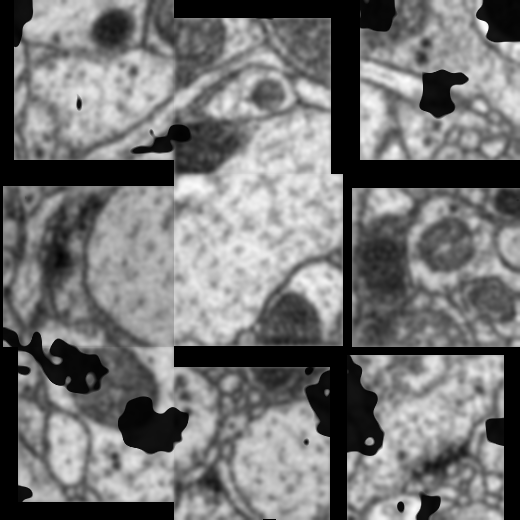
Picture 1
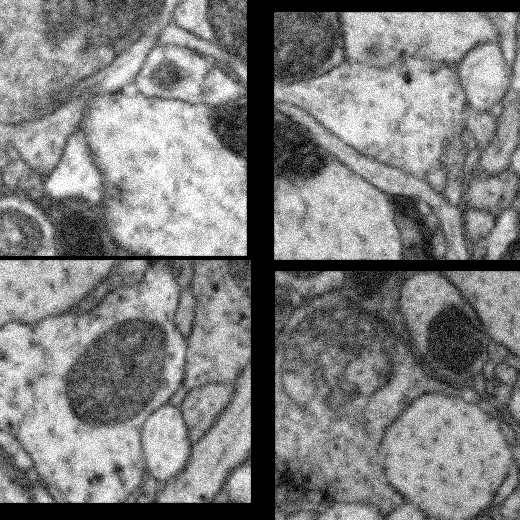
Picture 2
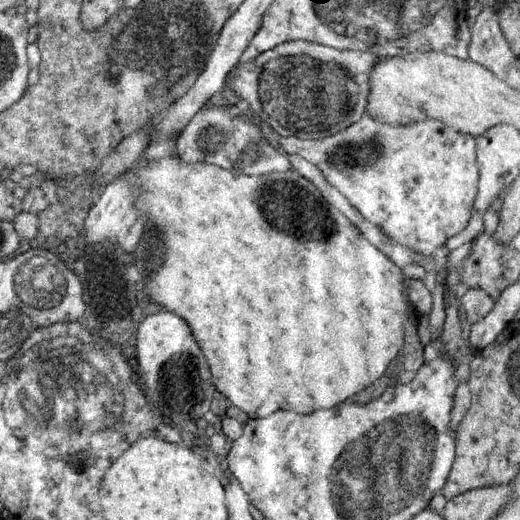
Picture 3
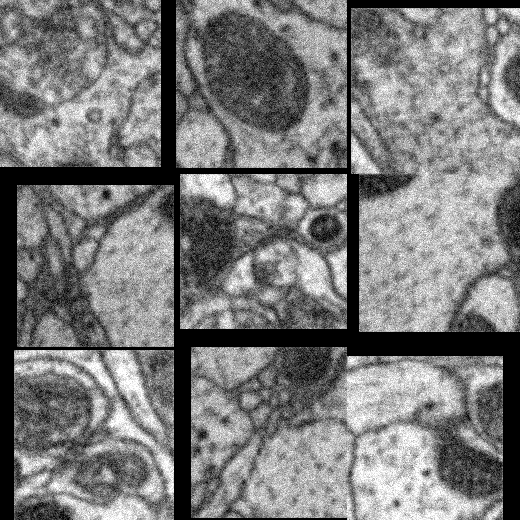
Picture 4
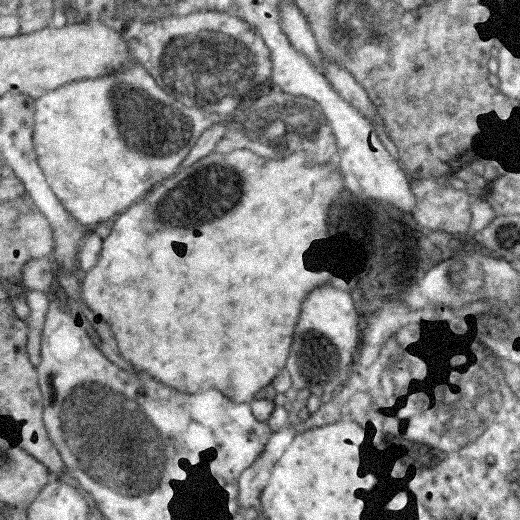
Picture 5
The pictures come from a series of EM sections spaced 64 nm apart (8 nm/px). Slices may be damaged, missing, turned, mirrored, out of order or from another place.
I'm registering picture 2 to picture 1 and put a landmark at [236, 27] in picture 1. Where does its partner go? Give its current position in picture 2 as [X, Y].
[193, 5]

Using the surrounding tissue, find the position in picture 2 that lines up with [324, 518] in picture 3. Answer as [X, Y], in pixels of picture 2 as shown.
[65, 428]

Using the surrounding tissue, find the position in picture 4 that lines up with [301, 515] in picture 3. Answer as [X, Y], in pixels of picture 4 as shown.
[329, 127]

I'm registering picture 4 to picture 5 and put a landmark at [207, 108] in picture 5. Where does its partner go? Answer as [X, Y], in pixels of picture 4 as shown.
[34, 450]

